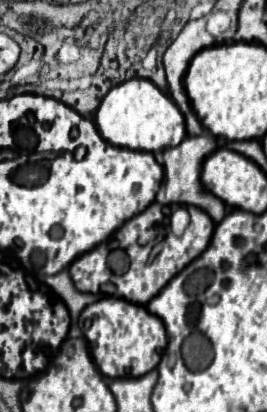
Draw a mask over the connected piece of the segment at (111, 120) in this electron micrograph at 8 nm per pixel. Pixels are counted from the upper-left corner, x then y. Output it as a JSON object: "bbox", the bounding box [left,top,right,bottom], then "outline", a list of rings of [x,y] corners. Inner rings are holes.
{"bbox":[96,78,186,152],"outline":[[[132,78],[114,86],[96,110],[96,126],[104,140],[130,150],[158,152],[168,146],[178,146],[186,138],[186,124],[180,108],[146,78]]]}

